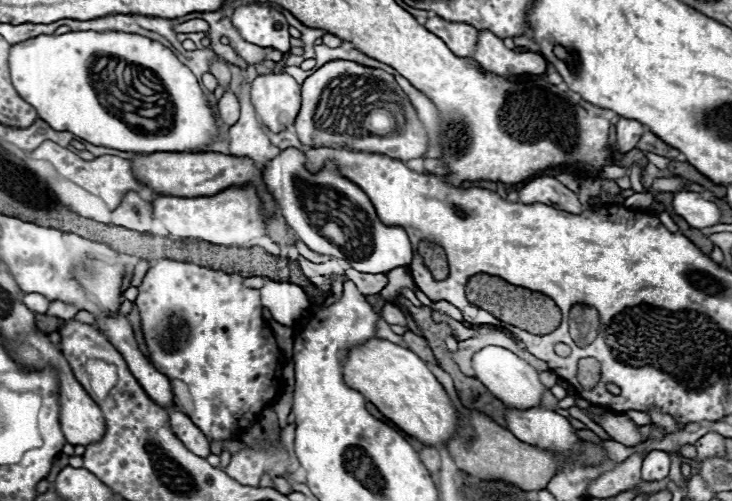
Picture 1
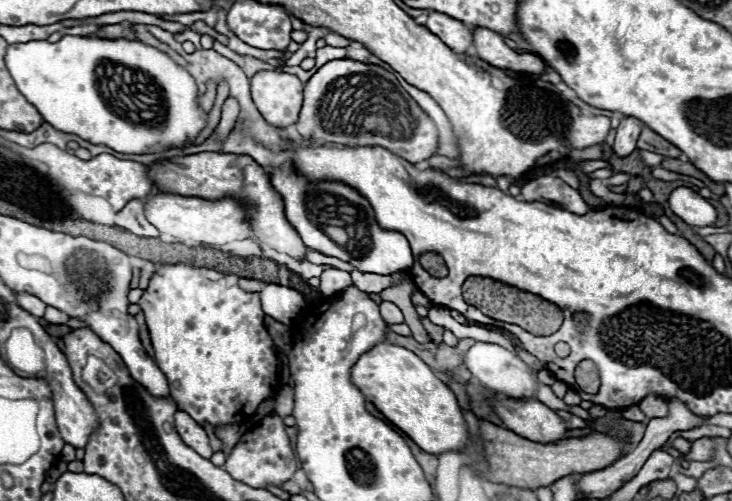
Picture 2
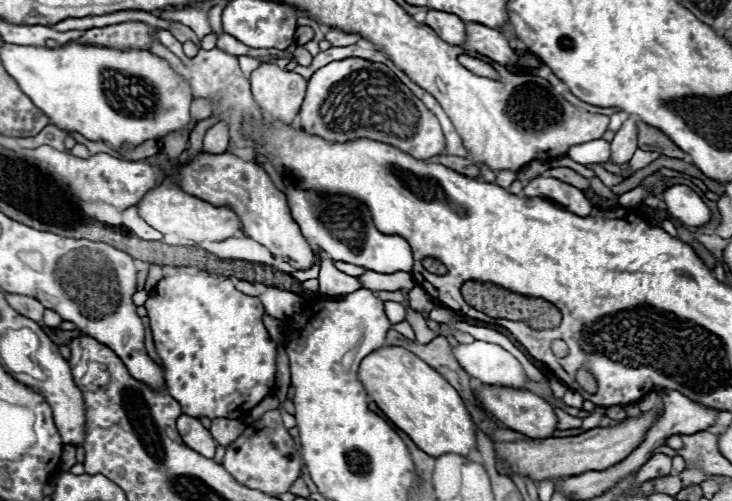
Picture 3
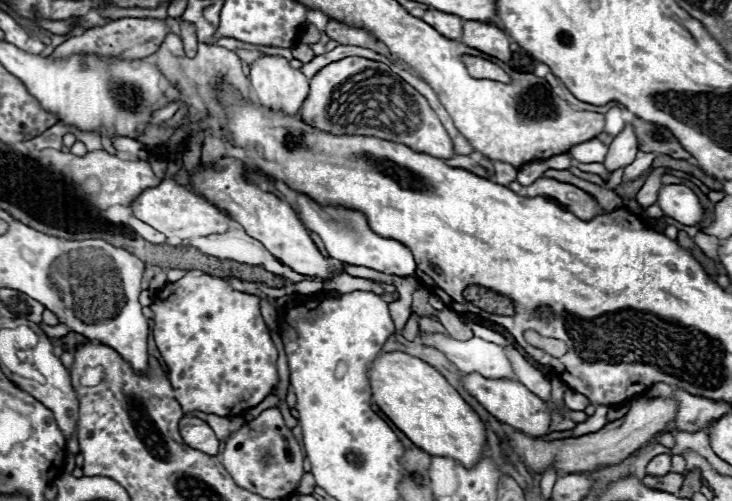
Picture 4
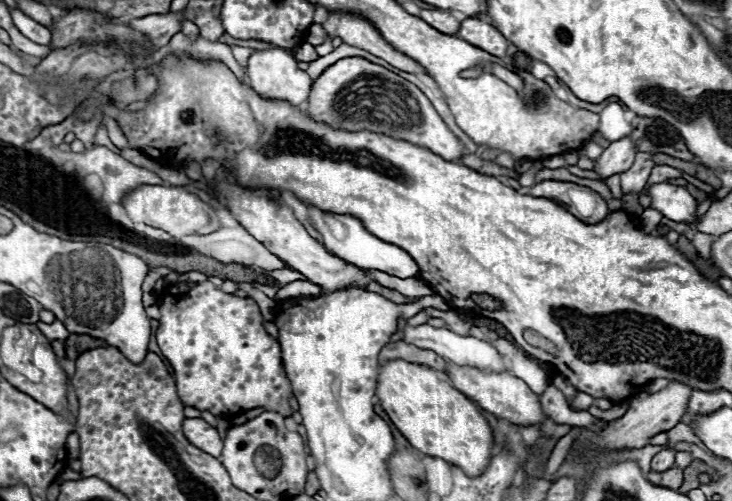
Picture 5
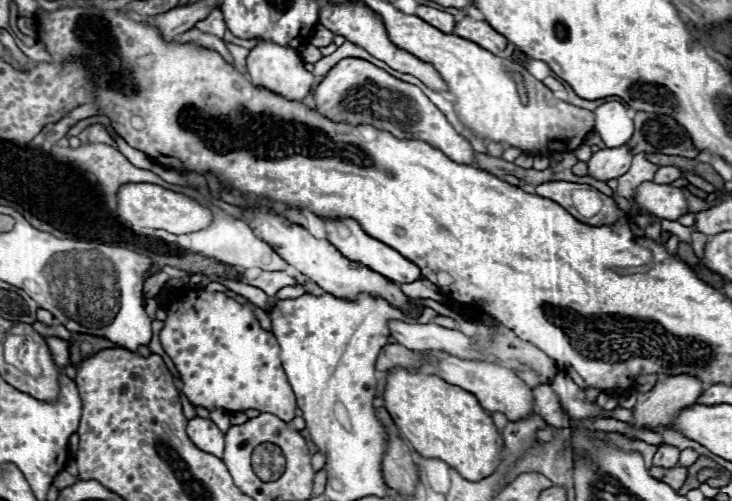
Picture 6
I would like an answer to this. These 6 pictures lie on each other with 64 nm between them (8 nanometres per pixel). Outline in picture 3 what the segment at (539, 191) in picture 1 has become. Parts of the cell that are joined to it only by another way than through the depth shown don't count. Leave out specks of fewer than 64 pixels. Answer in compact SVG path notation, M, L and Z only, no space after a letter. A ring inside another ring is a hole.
M538 176L530 182L526 182L524 186L524 196L526 198L548 198L554 200L562 206L566 206L566 210L578 214L578 216L588 216L594 212L594 206L586 200L586 196L582 194L582 190L558 180L558 178L544 178Z

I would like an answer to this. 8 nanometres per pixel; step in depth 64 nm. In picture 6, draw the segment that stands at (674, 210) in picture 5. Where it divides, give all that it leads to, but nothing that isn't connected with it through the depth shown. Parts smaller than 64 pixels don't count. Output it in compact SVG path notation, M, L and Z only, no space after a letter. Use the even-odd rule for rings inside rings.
M644 182L638 186L634 202L644 210L652 212L658 218L666 220L678 220L680 216L688 214L688 200L682 188L674 188L672 184L656 184L656 182Z

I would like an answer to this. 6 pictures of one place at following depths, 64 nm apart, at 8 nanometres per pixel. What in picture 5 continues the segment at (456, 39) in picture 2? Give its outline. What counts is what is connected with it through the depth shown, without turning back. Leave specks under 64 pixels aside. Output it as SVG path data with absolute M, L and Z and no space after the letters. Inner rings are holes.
M422 10L420 18L430 24L432 28L436 28L442 34L454 36L460 30L460 22L450 14L450 12L442 12L442 10Z

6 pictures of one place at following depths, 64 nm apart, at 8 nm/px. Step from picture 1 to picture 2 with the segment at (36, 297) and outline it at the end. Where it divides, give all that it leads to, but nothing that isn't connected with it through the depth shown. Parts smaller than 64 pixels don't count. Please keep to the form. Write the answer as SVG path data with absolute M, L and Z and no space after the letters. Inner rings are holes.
M18 294L18 304L20 304L26 312L34 314L36 318L42 318L42 316L44 316L46 304L44 304L40 298L32 296L32 294Z

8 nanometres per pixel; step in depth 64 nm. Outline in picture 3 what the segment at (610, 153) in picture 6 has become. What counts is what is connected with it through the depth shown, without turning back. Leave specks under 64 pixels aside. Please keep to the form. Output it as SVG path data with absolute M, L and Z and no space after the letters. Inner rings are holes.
M628 118L620 130L616 132L614 140L612 140L612 164L624 164L632 158L632 154L636 152L636 136L638 136L638 128L636 128L636 120Z

